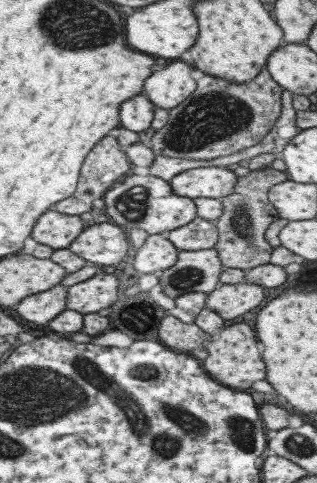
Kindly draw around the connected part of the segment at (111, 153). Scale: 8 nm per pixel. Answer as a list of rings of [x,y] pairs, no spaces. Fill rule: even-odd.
[[[109,134],[103,136],[95,143],[95,148],[91,148],[91,151],[85,155],[73,194],[52,205],[51,209],[69,216],[79,216],[79,214],[89,211],[91,202],[95,198],[102,198],[102,194],[129,170],[129,163],[125,158],[126,154],[121,151],[121,145],[115,140],[115,137]]]

